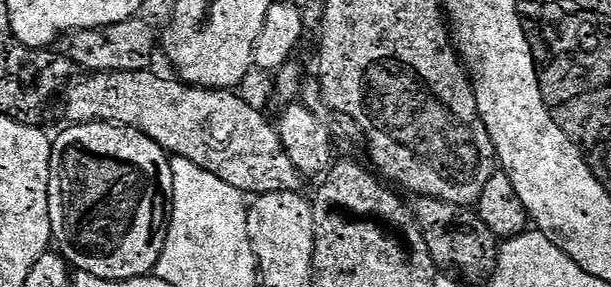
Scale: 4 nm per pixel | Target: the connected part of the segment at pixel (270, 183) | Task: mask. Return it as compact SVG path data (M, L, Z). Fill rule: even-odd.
M153 69L142 71L116 71L114 73L91 73L83 82L75 81L64 95L66 114L71 123L80 122L115 122L117 126L131 126L144 136L156 140L167 155L192 160L200 164L212 176L220 176L224 184L242 191L246 196L271 194L292 190L301 191L304 175L298 171L296 164L284 152L275 123L265 117L263 111L246 104L237 93L228 90L203 90L196 86L187 86L173 77L161 78L153 74Z

